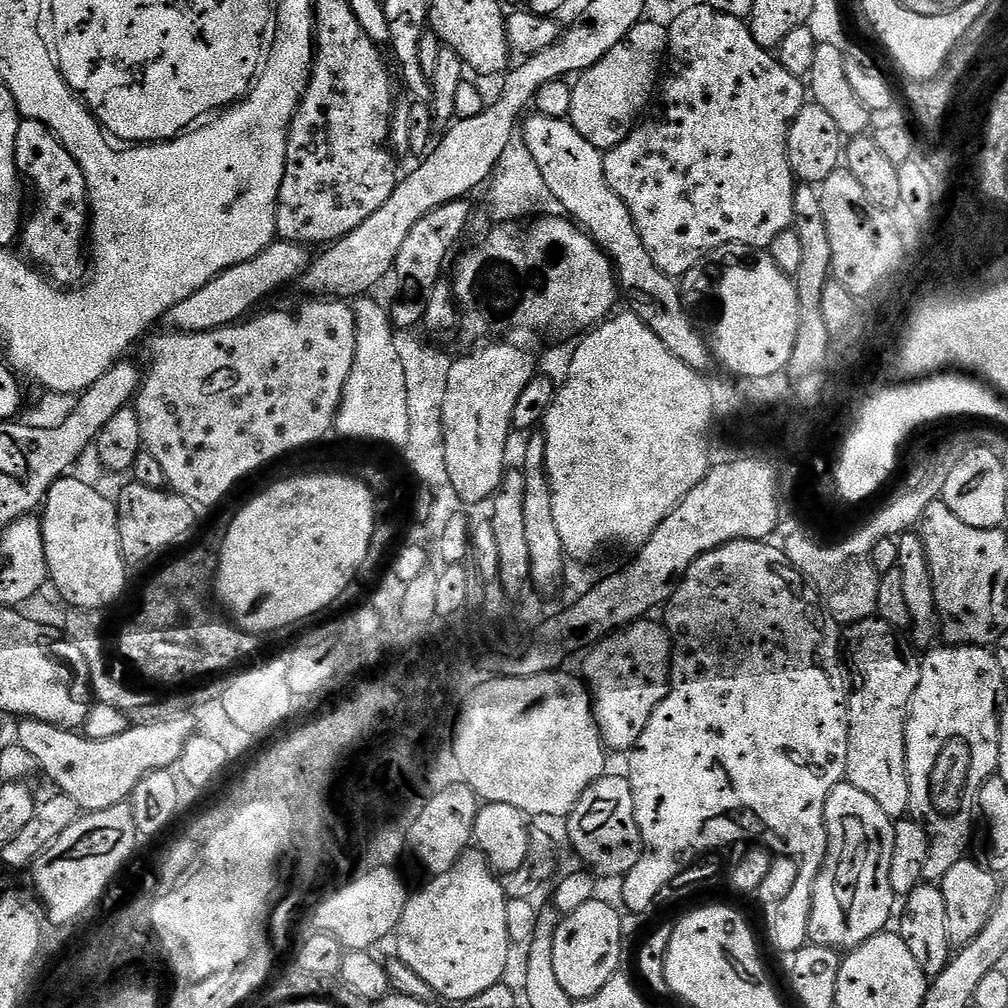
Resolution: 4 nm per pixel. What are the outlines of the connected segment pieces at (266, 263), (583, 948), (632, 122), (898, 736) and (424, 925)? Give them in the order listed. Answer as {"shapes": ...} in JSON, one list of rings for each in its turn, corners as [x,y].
{"shapes":[[[[277,239],[266,250],[262,250],[262,254],[218,274],[210,282],[206,282],[202,290],[190,294],[190,298],[183,302],[178,302],[178,306],[170,306],[163,323],[178,332],[213,332],[243,321],[249,313],[261,307],[259,304],[267,296],[274,295],[291,280],[293,283],[299,279],[314,259],[313,253],[308,252],[311,251],[303,244],[291,244],[288,240]]],[[[594,899],[586,906],[563,917],[552,934],[554,974],[562,990],[577,1002],[590,998],[606,986],[621,971],[620,955],[624,952],[624,928],[620,925],[621,913],[606,902]]],[[[645,18],[635,24],[630,34],[626,34],[626,38],[622,38],[622,42],[618,42],[618,46],[614,46],[614,50],[610,50],[610,54],[602,58],[602,62],[598,62],[590,70],[579,73],[578,79],[572,84],[572,97],[567,119],[572,121],[574,130],[578,130],[578,134],[582,134],[582,138],[586,138],[590,146],[601,150],[607,150],[622,143],[636,127],[641,117],[645,115],[643,114],[644,107],[654,100],[654,93],[657,91],[667,55],[668,30],[663,23],[655,24],[651,18]]],[[[873,618],[859,620],[846,628],[846,656],[850,668],[860,679],[860,689],[848,697],[848,757],[846,758],[846,780],[862,794],[874,798],[875,804],[892,821],[907,817],[910,806],[910,782],[906,766],[906,734],[904,726],[908,722],[908,708],[912,705],[914,690],[918,690],[921,657],[915,656],[908,648],[900,645],[897,629],[884,620]]],[[[469,850],[464,852],[458,862],[448,872],[444,872],[441,876],[429,879],[429,884],[421,890],[420,893],[413,895],[408,901],[406,910],[402,914],[400,924],[396,927],[394,933],[394,941],[396,940],[396,952],[399,963],[405,964],[410,970],[414,970],[414,974],[418,974],[418,978],[422,978],[422,982],[426,982],[432,987],[433,993],[437,997],[445,996],[448,1000],[457,1000],[463,1002],[474,998],[478,994],[482,994],[482,990],[490,990],[490,986],[501,983],[505,979],[504,971],[508,968],[508,948],[510,949],[510,941],[508,931],[506,930],[506,906],[509,897],[504,896],[504,888],[499,884],[497,873],[493,872],[492,867],[488,864],[487,858],[478,850]]]]}

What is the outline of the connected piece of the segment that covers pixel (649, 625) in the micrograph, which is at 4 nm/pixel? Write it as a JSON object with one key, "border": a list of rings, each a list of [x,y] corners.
{"border":[[[641,618],[603,637],[587,653],[582,676],[592,694],[592,713],[596,715],[600,737],[613,753],[627,753],[636,747],[646,722],[650,722],[654,710],[668,696],[673,651],[674,641],[667,627],[655,624],[652,618]]]}

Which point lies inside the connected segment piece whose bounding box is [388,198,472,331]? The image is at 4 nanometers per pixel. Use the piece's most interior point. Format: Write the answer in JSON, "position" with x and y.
{"position":[419,264]}

